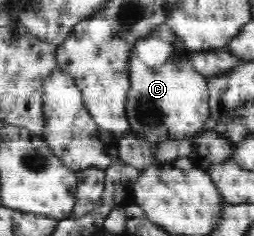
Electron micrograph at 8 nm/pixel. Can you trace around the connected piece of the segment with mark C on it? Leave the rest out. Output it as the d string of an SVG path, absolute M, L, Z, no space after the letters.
M165 23L135 43L129 55L131 87L127 91L127 107L125 107L131 133L145 141L158 144L167 140L188 139L203 131L205 121L210 118L208 78L195 71L189 61L189 54L190 51Z

